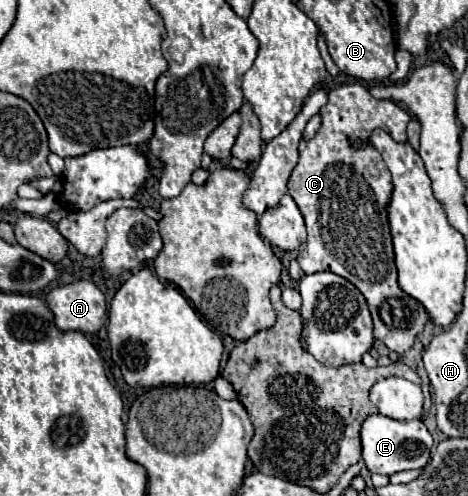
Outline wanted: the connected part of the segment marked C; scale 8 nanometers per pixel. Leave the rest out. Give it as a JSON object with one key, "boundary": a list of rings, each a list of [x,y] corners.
{"boundary":[[[360,83],[332,89],[320,115],[322,127],[312,141],[300,141],[300,161],[288,181],[288,193],[300,207],[308,229],[308,239],[298,249],[298,263],[304,273],[332,271],[354,283],[368,301],[374,337],[390,351],[404,355],[424,331],[430,317],[422,309],[422,303],[404,293],[396,281],[386,215],[392,193],[390,171],[374,147],[366,145],[362,151],[354,151],[348,139],[360,137],[366,141],[380,127],[396,141],[404,141],[410,115],[394,101],[374,99]]]}

